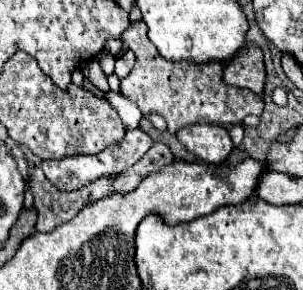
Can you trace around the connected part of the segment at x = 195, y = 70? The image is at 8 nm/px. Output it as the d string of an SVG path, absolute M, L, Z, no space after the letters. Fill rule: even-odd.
M131 24L123 32L123 42L135 52L133 72L121 80L121 94L139 106L143 116L161 114L167 122L167 130L175 134L187 124L211 122L211 124L241 124L245 116L261 116L263 100L251 90L239 90L235 86L223 86L223 62L209 62L203 66L193 66L189 62L169 62L165 60L151 40L147 38L147 24Z

